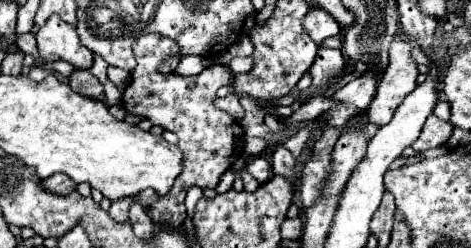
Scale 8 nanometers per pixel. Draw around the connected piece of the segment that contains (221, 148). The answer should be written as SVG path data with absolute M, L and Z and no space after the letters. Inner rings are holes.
M150 33L138 37L134 41L134 55L138 65L132 71L132 79L124 89L122 97L122 107L128 113L146 117L152 121L152 125L162 125L164 129L180 137L180 149L184 153L184 171L174 181L168 195L160 197L154 195L154 191L146 189L134 197L134 201L144 207L144 211L150 215L154 225L160 229L180 229L186 219L186 207L184 207L186 191L190 187L214 189L222 173L230 169L234 161L244 153L244 143L246 143L246 135L238 125L238 121L214 107L214 99L218 97L216 91L224 85L230 85L232 79L230 69L224 65L210 65L194 77L182 77L176 73L166 73L166 75L158 73L156 67L170 55L176 55L176 51L178 51L176 43L162 35ZM190 81L196 83L194 89L188 89Z

